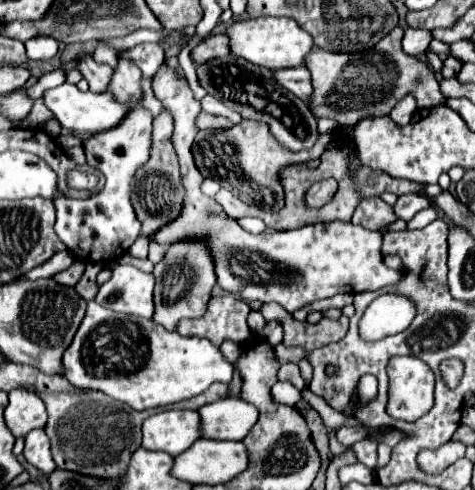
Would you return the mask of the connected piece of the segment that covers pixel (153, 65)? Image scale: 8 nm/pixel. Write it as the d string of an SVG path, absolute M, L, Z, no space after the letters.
M141 43L127 51L127 55L139 65L145 77L153 77L155 71L165 63L165 49L161 43Z

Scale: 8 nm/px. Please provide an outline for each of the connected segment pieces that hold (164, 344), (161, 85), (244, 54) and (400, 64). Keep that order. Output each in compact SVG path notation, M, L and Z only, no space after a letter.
M95 301L87 303L85 319L65 349L61 367L61 375L73 387L101 391L137 411L191 399L213 381L231 383L235 371L211 341L181 337L149 319L109 311Z
M163 65L153 77L153 91L163 107L175 117L173 145L179 155L185 203L181 215L177 215L173 223L167 223L167 227L161 227L161 231L155 231L149 241L159 245L173 245L183 239L203 241L209 247L209 253L213 253L217 285L221 289L227 293L243 295L245 301L275 301L289 313L295 313L311 301L327 299L337 293L373 291L385 285L397 285L401 281L401 271L393 271L383 265L379 231L369 231L359 225L341 221L315 223L293 231L275 231L261 235L243 231L215 199L201 193L203 177L191 157L191 145L199 131L195 121L201 113L201 105L193 97L193 91L167 65Z
M259 17L259 19L239 19L227 27L225 35L229 35L231 55L237 55L249 63L275 69L299 67L303 65L303 57L313 49L313 39L307 31L303 31L293 19L287 17Z
M395 27L373 49L367 51L331 53L313 49L305 57L305 67L311 71L313 95L309 99L309 107L313 109L315 119L327 117L343 127L353 127L367 113L387 115L405 95L413 95L417 99L417 107L443 105L445 97L439 91L433 71L421 59L409 57L401 49L401 37L401 27Z

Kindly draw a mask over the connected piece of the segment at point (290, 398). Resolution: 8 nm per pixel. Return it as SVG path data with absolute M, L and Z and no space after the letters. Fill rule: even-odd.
M277 381L271 387L271 395L273 395L273 403L281 403L281 405L287 405L287 407L293 407L301 399L299 389L289 385L287 381Z

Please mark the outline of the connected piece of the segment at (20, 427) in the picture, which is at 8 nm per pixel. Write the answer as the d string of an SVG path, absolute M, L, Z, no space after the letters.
M13 389L9 393L9 405L5 409L5 425L13 437L25 437L37 427L45 427L47 411L43 401L25 389Z

